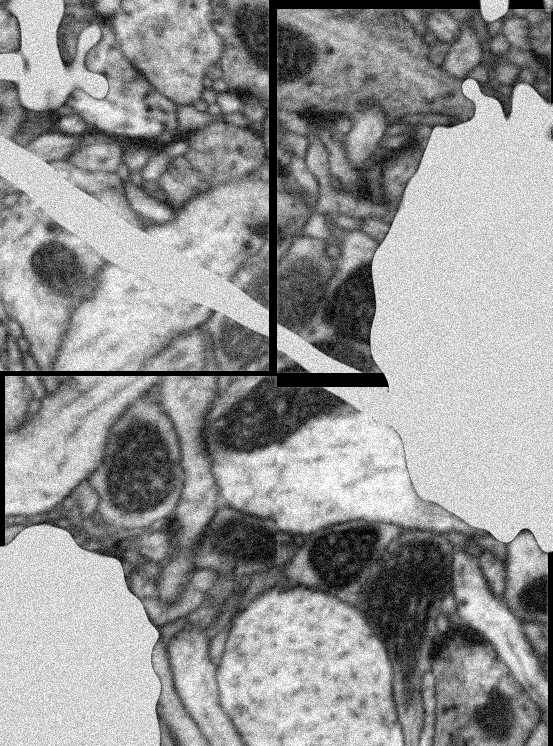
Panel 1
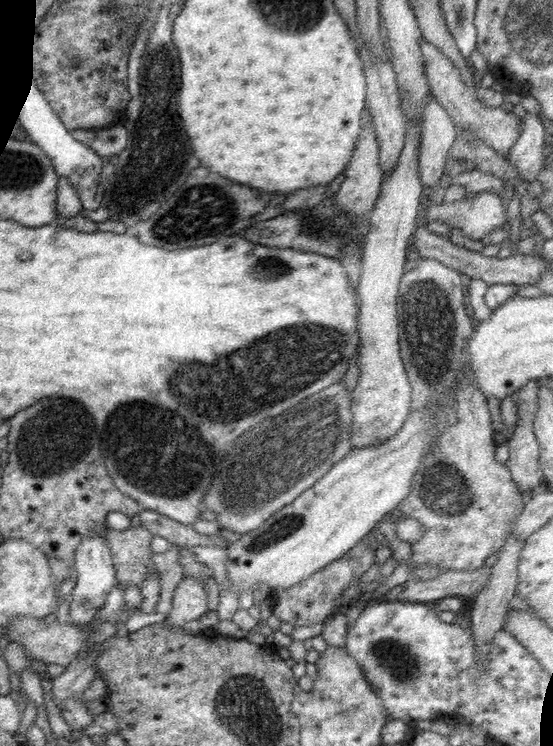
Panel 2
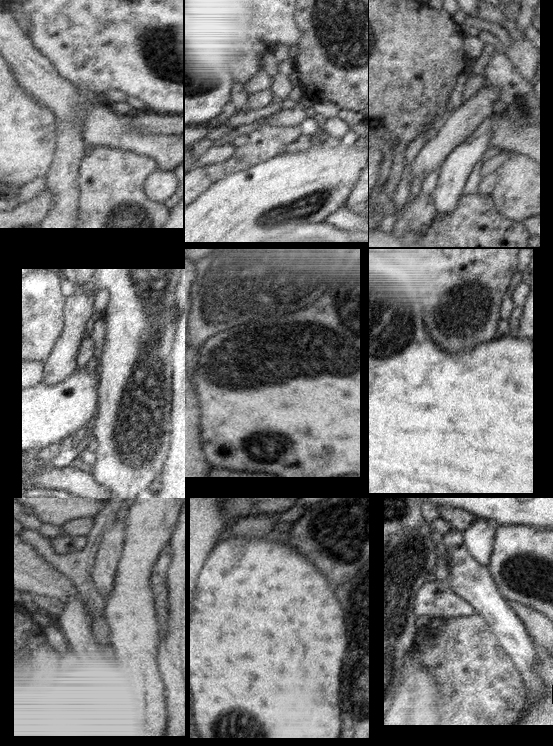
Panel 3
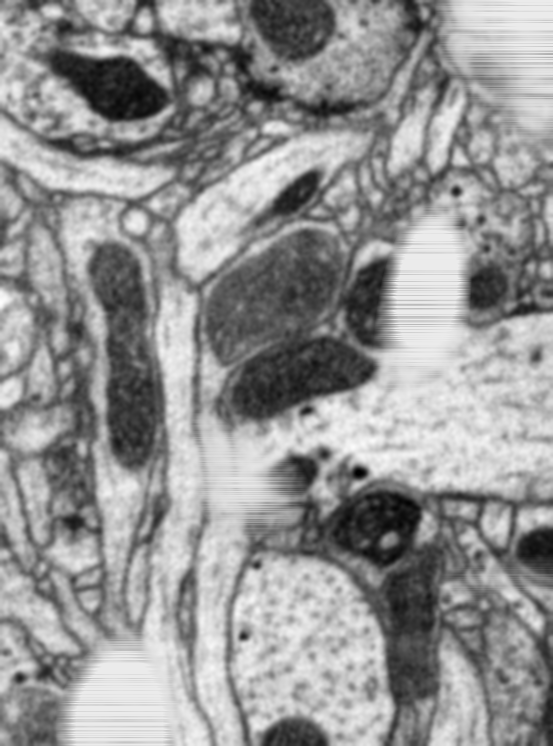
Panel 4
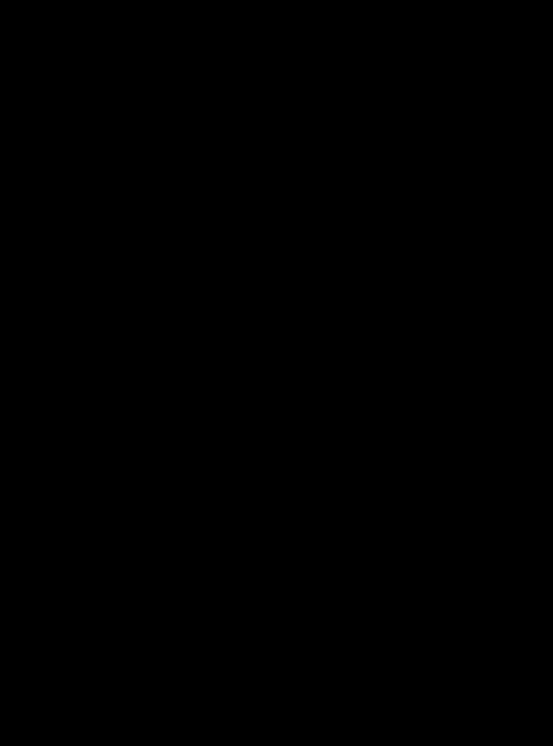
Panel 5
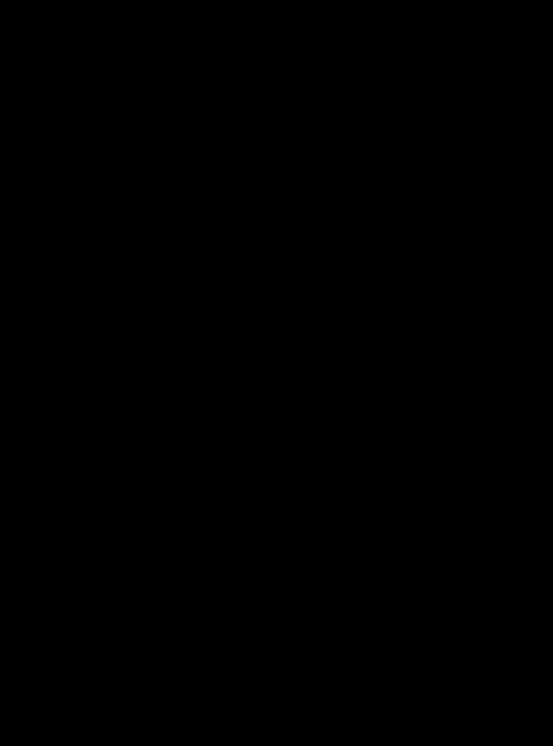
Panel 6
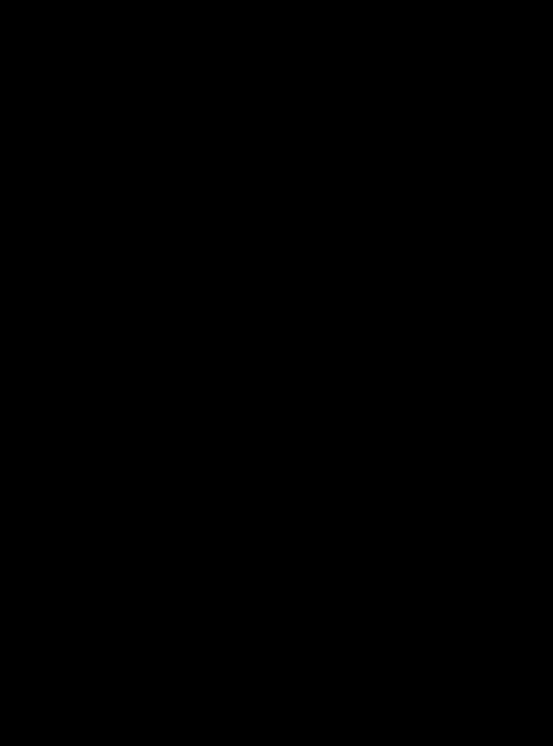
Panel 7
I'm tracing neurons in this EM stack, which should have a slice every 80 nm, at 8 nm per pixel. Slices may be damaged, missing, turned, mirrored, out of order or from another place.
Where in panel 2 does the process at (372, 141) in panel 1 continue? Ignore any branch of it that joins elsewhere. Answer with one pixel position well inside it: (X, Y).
(190, 602)

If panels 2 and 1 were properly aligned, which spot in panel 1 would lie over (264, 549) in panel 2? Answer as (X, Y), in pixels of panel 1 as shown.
(286, 214)

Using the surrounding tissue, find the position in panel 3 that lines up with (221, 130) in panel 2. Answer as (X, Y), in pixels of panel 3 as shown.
(311, 621)

